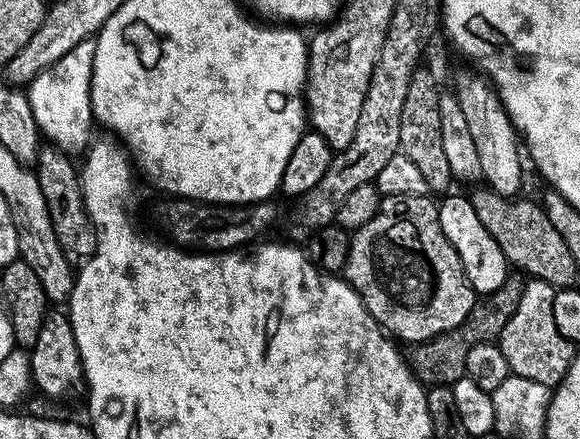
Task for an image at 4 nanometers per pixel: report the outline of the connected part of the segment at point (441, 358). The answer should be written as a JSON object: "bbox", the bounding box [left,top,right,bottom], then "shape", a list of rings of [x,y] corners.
{"bbox":[410,275,525,387],"shape":[[[520,275],[509,276],[508,282],[498,287],[498,291],[487,294],[486,299],[481,300],[472,310],[472,316],[465,319],[458,327],[428,341],[421,341],[413,348],[416,350],[413,351],[412,357],[410,353],[410,368],[421,383],[428,387],[452,385],[459,377],[464,376],[466,354],[469,353],[470,347],[483,341],[496,341],[499,338],[502,327],[506,327],[510,315],[518,311],[518,299],[522,299],[525,278],[516,276]]]}

